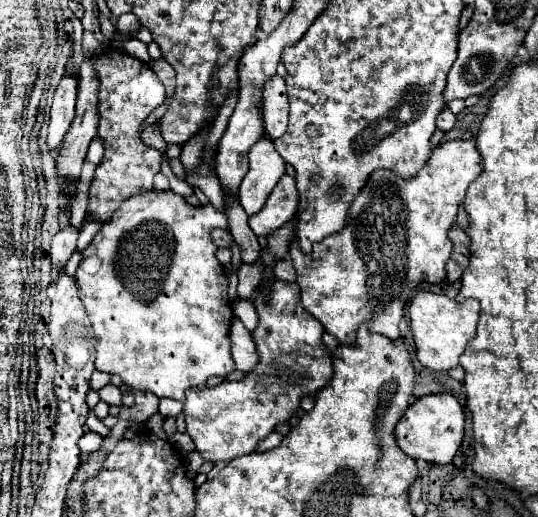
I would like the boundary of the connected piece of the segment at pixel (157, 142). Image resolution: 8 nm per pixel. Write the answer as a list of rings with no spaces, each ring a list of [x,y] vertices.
[[[160,119],[158,121],[154,121],[152,125],[148,125],[144,131],[142,131],[142,141],[148,145],[148,147],[154,147],[154,149],[158,149],[161,153],[164,153],[167,150],[167,144],[164,139],[160,139],[160,133],[158,133],[158,129],[160,129]]]

